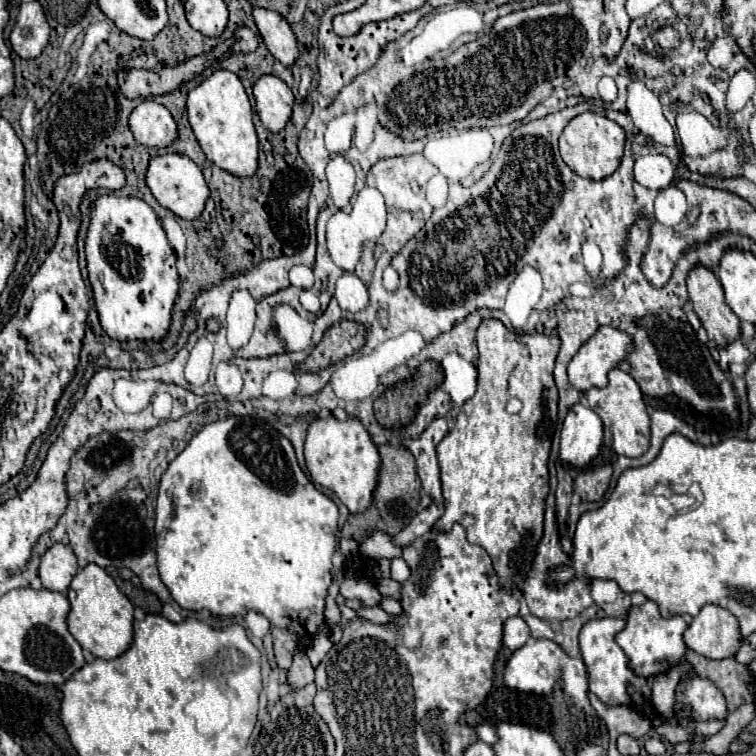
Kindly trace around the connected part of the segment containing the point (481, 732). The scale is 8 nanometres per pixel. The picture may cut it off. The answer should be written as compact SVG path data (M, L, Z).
M488 724L476 726L476 734L478 734L478 738L480 738L482 742L486 742L486 744L490 744L490 746L494 746L494 744L498 742L498 734L496 734L496 730L494 730L492 726L488 726Z

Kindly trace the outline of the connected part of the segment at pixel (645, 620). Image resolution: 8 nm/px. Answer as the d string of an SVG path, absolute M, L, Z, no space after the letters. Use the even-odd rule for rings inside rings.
M648 600L644 606L632 606L628 616L626 616L626 628L616 636L618 646L626 652L630 658L630 666L638 676L654 676L668 672L674 668L686 654L686 644L682 640L684 630L688 624L684 622L682 616L672 616L672 618L662 618L658 612L656 602Z

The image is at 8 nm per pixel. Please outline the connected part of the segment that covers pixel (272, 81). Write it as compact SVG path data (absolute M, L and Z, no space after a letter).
M262 76L254 84L254 98L256 98L256 112L270 132L280 132L290 116L292 116L292 104L294 94L292 90L276 76Z

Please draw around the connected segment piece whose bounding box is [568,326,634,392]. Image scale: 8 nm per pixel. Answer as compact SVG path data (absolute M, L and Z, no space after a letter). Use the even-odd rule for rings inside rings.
M602 326L572 358L568 378L574 388L586 392L592 386L606 386L608 372L634 350L632 336L612 326Z

